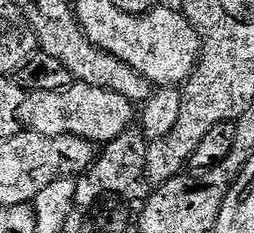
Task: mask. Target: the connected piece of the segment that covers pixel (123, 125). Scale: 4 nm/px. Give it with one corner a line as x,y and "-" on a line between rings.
79,81
65,89
34,93
27,108
27,119
31,122
29,126
32,131
45,137
81,137
94,144
116,140
132,127
136,116
135,104
125,96

